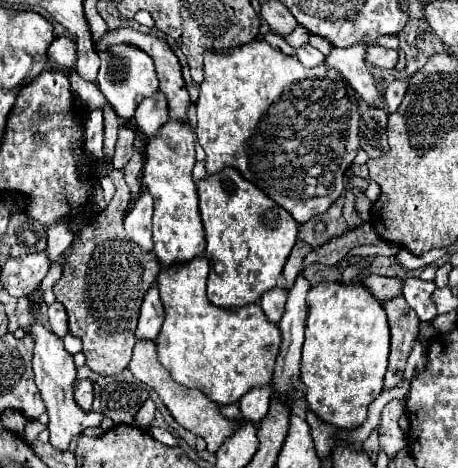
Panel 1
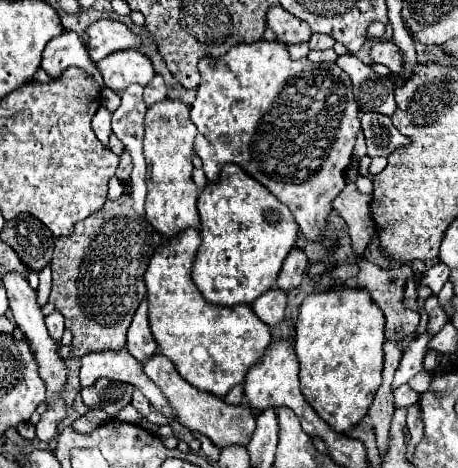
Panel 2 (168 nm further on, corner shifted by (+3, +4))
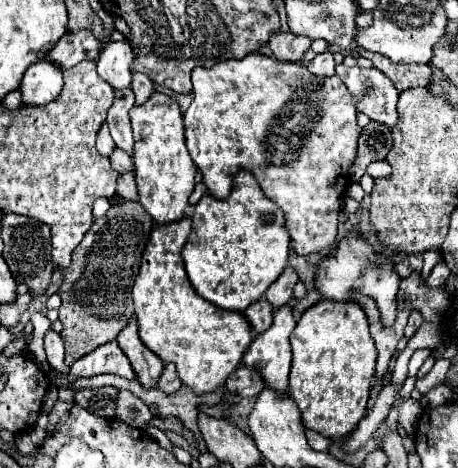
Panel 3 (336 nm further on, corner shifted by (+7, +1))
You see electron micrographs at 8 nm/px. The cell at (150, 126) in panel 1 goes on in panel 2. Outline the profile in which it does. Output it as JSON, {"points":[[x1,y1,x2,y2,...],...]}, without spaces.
{"points":[[155,75,151,83,145,87,145,105,153,105,157,101,163,101,167,97,167,87,163,83,161,75]]}

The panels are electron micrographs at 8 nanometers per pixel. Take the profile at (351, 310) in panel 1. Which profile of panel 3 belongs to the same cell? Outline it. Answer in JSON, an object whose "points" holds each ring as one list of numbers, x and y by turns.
{"points":[[319,300,301,314,291,334,291,348,293,364,289,390,301,410,305,428,325,438,351,434,367,412,377,364,377,350,373,348,369,322,361,304,351,300]]}

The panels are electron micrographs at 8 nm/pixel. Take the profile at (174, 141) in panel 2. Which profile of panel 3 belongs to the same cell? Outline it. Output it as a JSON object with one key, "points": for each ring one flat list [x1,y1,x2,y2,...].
{"points":[[153,92,153,96,143,106,135,106,129,116,135,138,133,172,139,188,139,202,157,224,177,222,185,218,187,212,191,212,189,196,195,186,193,178,197,170,185,146,185,128,179,104,167,94]]}

